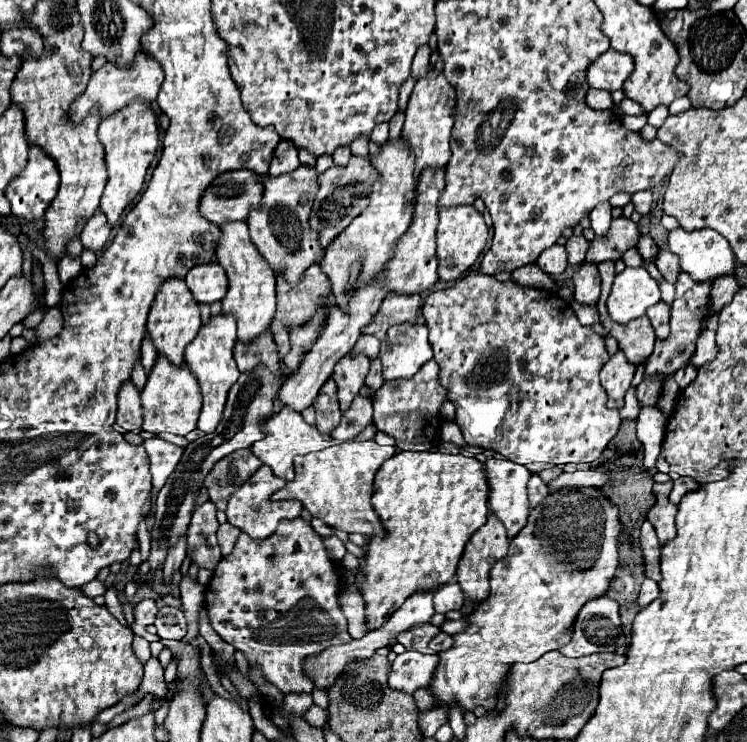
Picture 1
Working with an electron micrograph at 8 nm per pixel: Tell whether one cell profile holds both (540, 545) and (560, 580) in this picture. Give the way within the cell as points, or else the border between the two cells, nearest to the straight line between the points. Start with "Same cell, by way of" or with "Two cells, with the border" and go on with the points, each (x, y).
Same cell, by way of (552, 563)

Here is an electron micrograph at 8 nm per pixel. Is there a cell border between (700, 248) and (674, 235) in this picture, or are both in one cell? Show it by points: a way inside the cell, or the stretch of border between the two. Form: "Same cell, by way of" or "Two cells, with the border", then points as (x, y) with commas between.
Same cell, by way of (701, 244)

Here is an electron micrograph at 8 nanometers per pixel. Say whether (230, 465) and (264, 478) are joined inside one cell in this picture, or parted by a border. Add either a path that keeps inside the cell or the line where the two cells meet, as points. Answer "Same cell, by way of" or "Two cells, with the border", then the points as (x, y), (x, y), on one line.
Two cells, with the border (225, 511), (229, 498), (262, 465)

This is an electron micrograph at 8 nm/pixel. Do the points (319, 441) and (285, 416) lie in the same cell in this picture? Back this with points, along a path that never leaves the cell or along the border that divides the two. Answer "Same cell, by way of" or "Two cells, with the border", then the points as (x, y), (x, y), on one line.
Same cell, by way of (303, 429)

